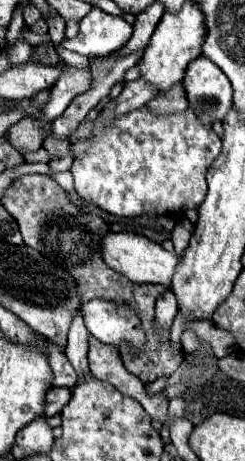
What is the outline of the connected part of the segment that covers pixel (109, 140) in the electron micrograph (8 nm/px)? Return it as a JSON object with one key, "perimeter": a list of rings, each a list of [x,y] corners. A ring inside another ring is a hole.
{"perimeter":[[[139,108],[125,114],[123,118],[117,118],[109,126],[93,120],[89,128],[93,146],[81,158],[75,158],[71,166],[75,190],[85,200],[91,200],[115,216],[141,216],[147,212],[163,216],[187,208],[197,208],[205,200],[205,172],[221,152],[221,138],[213,132],[213,128],[201,126],[201,120],[191,110],[171,116],[155,116],[147,108]]]}

